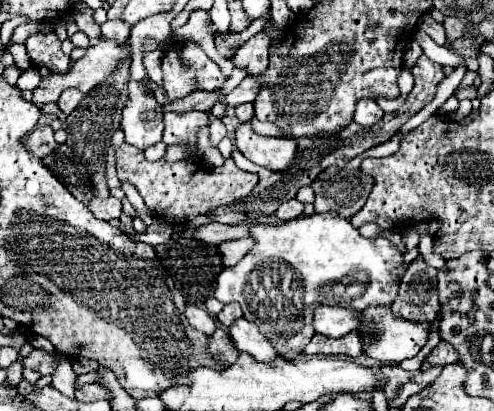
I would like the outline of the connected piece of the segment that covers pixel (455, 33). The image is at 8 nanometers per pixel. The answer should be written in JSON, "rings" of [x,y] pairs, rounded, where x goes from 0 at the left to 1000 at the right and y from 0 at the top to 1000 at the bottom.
{"rings":[[[909,39],[909,44],[901,44],[897,63],[901,63],[905,88],[909,88],[909,102],[913,102],[921,92],[937,92],[937,73],[945,63],[945,49],[941,44],[917,44],[917,39]]]}

